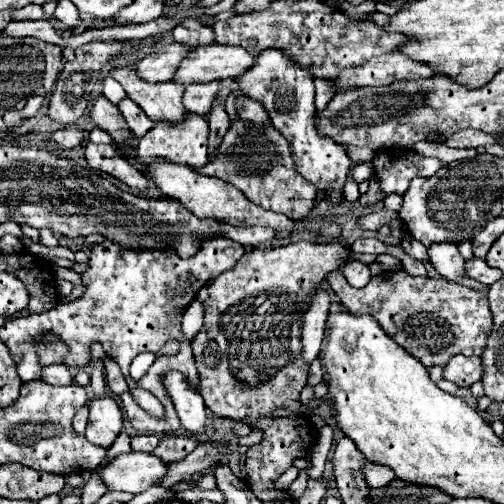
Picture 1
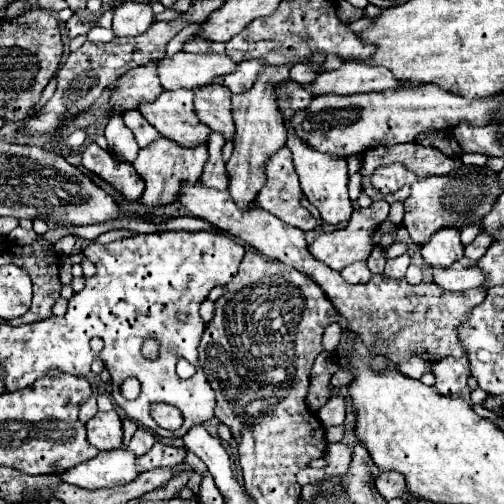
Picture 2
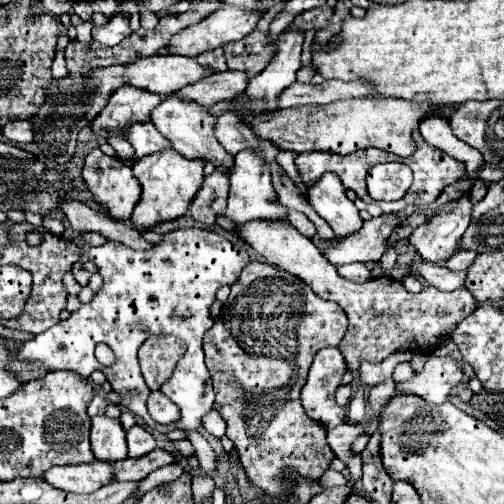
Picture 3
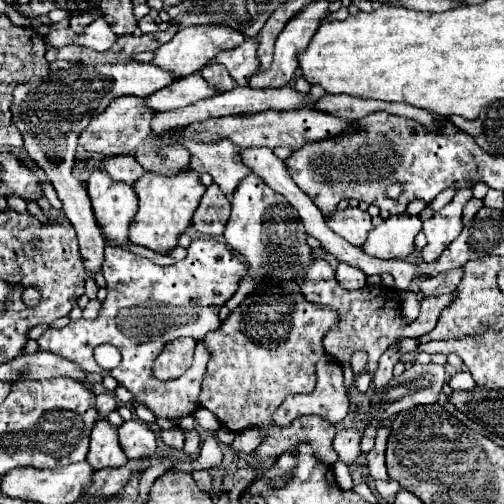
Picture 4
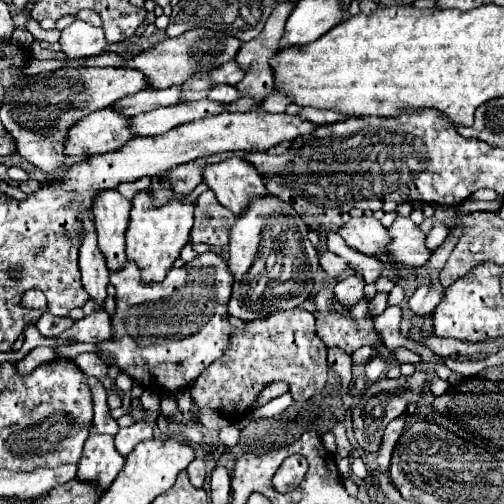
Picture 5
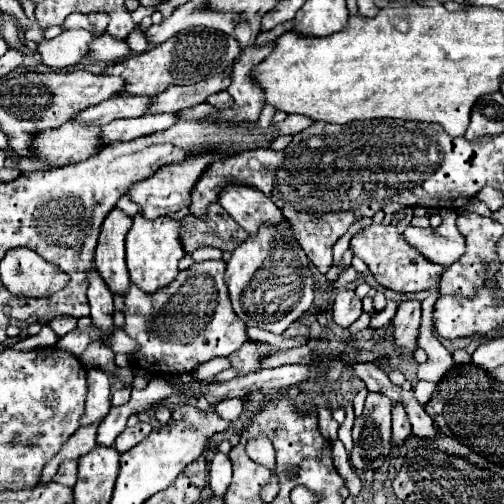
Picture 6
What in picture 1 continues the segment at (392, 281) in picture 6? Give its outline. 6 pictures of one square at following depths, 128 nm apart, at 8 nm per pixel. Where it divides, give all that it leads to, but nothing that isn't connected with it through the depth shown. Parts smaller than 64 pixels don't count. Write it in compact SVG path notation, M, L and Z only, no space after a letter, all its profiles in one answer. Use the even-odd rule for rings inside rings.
M270 48L270 50L260 52L256 56L256 64L248 72L240 74L236 82L240 84L240 90L246 96L264 104L272 120L272 126L280 130L284 138L288 140L292 148L292 158L294 158L294 164L300 176L304 176L318 190L322 190L330 204L338 206L344 200L344 184L346 184L346 176L348 176L352 162L340 144L336 144L330 138L320 136L314 126L316 106L314 106L312 74L306 68L298 66L296 62L288 60L282 50Z

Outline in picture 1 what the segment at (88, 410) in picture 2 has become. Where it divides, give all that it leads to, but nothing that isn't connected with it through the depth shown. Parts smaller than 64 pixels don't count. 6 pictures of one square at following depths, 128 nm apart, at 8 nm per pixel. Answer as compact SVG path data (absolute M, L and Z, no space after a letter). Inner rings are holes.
M82 406L82 408L80 408L78 412L76 412L76 416L74 416L74 422L72 422L72 426L74 426L74 430L76 430L76 432L84 434L86 422L88 422L88 406Z

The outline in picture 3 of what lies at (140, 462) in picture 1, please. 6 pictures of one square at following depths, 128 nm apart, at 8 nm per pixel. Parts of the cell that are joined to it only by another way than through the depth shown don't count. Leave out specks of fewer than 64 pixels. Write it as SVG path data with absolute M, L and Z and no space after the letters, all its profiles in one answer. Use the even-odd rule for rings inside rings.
M88 462L88 464L74 464L74 466L60 466L50 468L44 472L42 480L46 480L50 486L72 492L72 494L90 494L102 488L112 480L112 464L110 462Z

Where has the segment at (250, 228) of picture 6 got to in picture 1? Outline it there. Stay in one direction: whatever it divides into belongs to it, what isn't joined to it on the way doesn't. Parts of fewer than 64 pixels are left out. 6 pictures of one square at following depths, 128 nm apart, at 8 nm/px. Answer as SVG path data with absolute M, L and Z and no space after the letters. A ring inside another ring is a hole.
M134 66L112 70L112 78L122 84L128 98L134 100L152 122L172 122L178 124L186 116L186 108L182 104L184 84L162 82L148 84L136 76Z

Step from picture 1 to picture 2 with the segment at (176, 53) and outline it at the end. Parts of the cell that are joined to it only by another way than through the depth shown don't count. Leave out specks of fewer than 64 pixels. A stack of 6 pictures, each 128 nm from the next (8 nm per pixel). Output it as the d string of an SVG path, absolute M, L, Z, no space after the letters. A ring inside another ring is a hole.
M148 62L142 68L134 68L116 80L114 92L110 96L110 112L122 114L128 110L138 110L142 102L152 102L160 96L162 86L156 74L156 62Z

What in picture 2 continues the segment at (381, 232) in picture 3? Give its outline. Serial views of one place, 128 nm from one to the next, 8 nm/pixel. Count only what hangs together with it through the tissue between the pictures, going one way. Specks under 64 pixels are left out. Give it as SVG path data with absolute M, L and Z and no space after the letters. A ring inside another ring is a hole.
M384 200L374 202L370 208L358 208L358 210L354 210L354 214L352 214L352 218L350 218L350 222L348 222L346 228L336 230L336 232L332 232L332 234L322 234L322 236L318 236L318 238L314 240L314 244L310 246L310 252L312 252L318 260L326 262L326 264L328 264L330 268L334 268L334 270L342 270L342 268L346 268L348 264L358 262L358 260L368 260L368 256L370 256L370 252L372 252L372 246L374 246L372 234L374 234L374 230L388 218L388 212L390 212L390 204L384 202Z

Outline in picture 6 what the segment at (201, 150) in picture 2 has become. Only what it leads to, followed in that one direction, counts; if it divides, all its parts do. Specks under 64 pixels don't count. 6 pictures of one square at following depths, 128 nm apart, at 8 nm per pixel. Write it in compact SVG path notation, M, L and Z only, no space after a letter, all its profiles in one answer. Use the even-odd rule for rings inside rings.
M136 214L132 228L126 234L126 262L132 284L136 284L142 292L158 292L160 288L168 286L176 274L178 274L178 262L184 258L184 248L180 244L178 234L180 222L170 220L166 216L158 220L146 220L140 214Z

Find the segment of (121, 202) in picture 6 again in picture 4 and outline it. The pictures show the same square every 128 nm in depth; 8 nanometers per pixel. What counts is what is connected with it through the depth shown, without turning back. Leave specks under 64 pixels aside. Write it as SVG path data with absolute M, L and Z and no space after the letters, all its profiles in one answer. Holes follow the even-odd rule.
M108 156L102 160L102 166L104 170L114 178L114 180L120 180L120 182L126 182L126 184L134 184L140 176L146 174L146 170L136 162L132 156Z

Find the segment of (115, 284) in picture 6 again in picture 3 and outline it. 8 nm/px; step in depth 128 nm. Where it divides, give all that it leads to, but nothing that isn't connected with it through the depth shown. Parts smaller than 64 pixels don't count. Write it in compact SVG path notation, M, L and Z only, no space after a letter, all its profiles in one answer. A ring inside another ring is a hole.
M98 148L92 150L88 156L86 156L86 162L84 162L84 182L88 186L88 190L92 192L94 200L106 210L106 214L114 220L128 220L130 214L132 214L132 208L136 206L138 198L140 198L140 184L138 180L134 178L132 170L122 162L122 160L116 160L116 158L110 158L106 154L102 154Z

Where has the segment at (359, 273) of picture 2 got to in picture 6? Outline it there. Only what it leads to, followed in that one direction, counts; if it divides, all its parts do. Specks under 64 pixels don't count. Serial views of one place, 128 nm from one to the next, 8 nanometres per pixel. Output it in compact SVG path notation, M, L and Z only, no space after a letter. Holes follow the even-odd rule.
M338 290L336 300L332 304L332 318L338 326L348 328L352 322L356 322L362 314L362 302L352 290Z

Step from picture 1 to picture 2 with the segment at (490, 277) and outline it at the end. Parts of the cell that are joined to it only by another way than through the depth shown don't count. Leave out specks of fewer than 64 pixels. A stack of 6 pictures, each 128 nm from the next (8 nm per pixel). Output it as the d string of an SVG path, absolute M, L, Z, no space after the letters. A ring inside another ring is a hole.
M460 258L456 264L448 268L430 268L434 284L444 288L444 290L468 290L468 288L478 288L480 282L484 280L484 272L478 268L474 260Z

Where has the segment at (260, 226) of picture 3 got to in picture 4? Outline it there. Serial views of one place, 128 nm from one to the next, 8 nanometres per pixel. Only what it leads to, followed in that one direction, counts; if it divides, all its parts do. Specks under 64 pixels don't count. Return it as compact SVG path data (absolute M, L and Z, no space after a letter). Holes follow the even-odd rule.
M312 260L308 266L308 274L304 280L296 280L302 288L304 298L308 298L316 306L328 306L338 312L336 328L326 332L324 348L342 364L350 364L350 358L356 350L368 352L368 366L366 372L372 374L378 368L380 356L400 338L420 338L434 330L440 312L452 302L452 294L444 296L428 296L420 302L420 316L412 324L404 324L404 316L400 312L400 300L396 298L394 290L384 290L380 286L366 286L362 290L344 290L340 288L338 280L334 278L334 268L324 260Z

